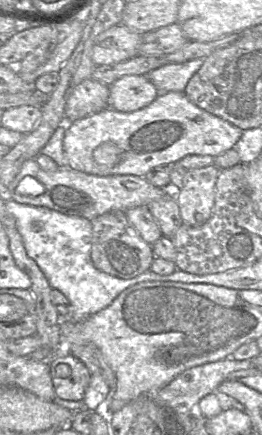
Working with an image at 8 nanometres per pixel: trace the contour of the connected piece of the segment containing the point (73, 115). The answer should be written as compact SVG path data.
M92 78L82 81L74 88L66 102L66 122L73 122L106 109L109 95L108 85Z

